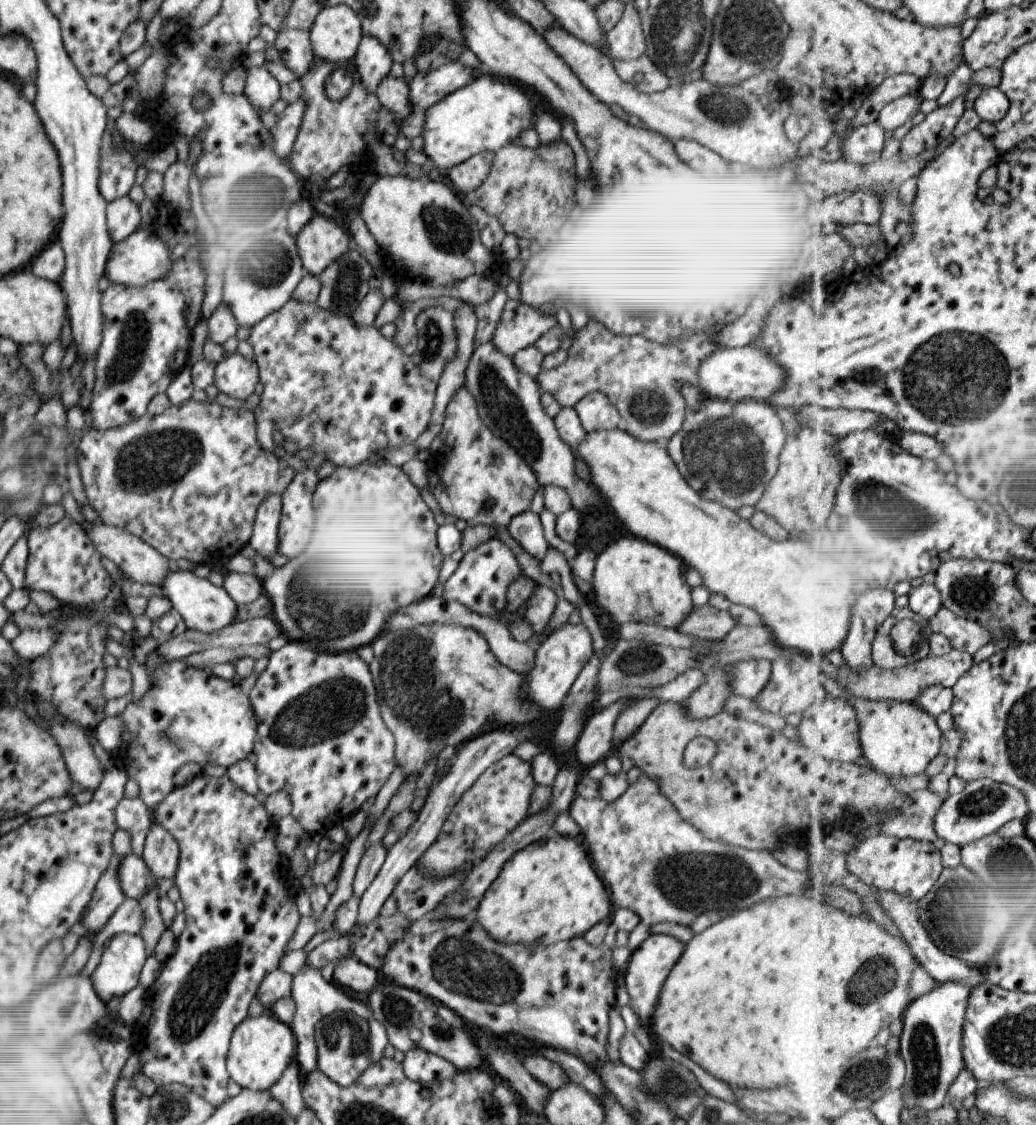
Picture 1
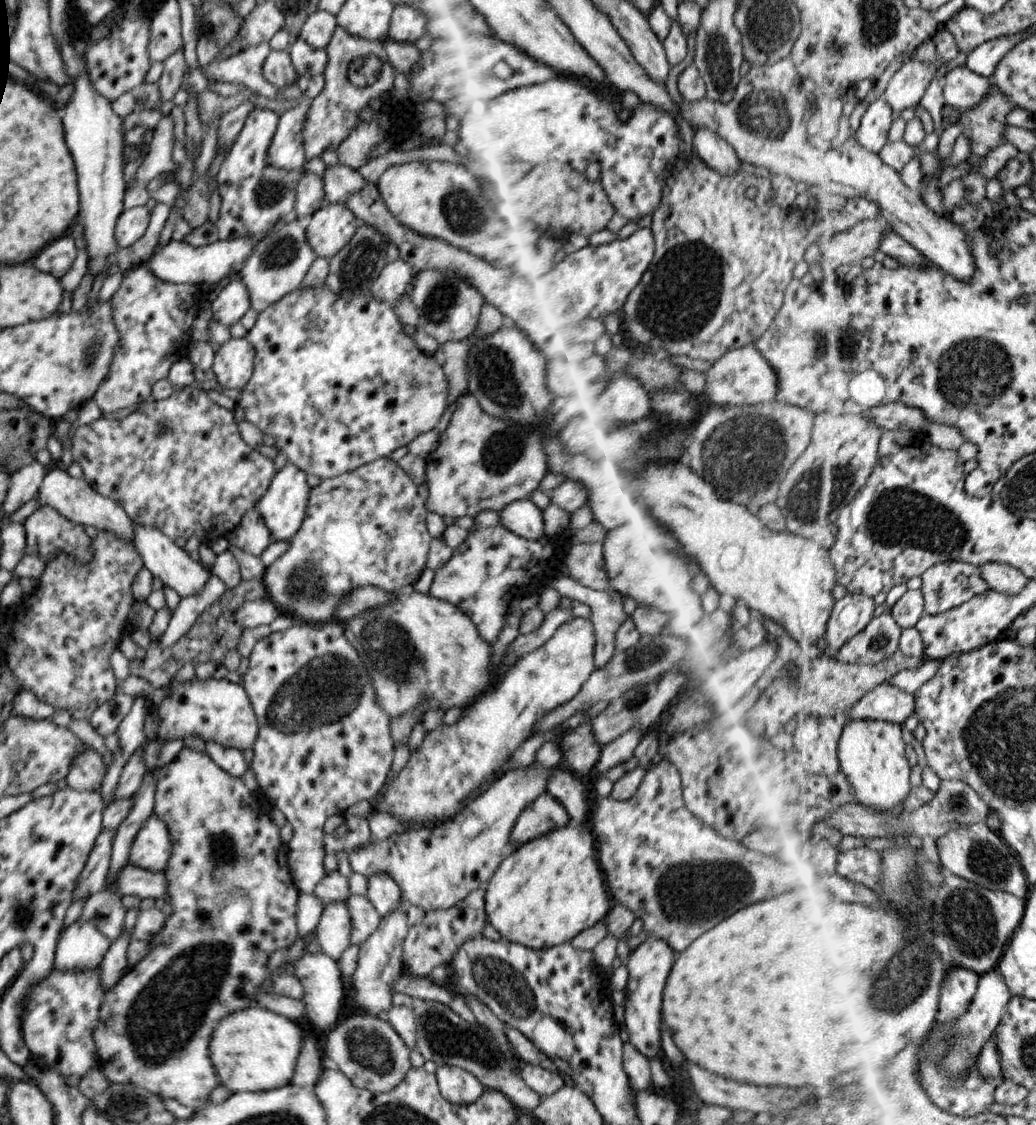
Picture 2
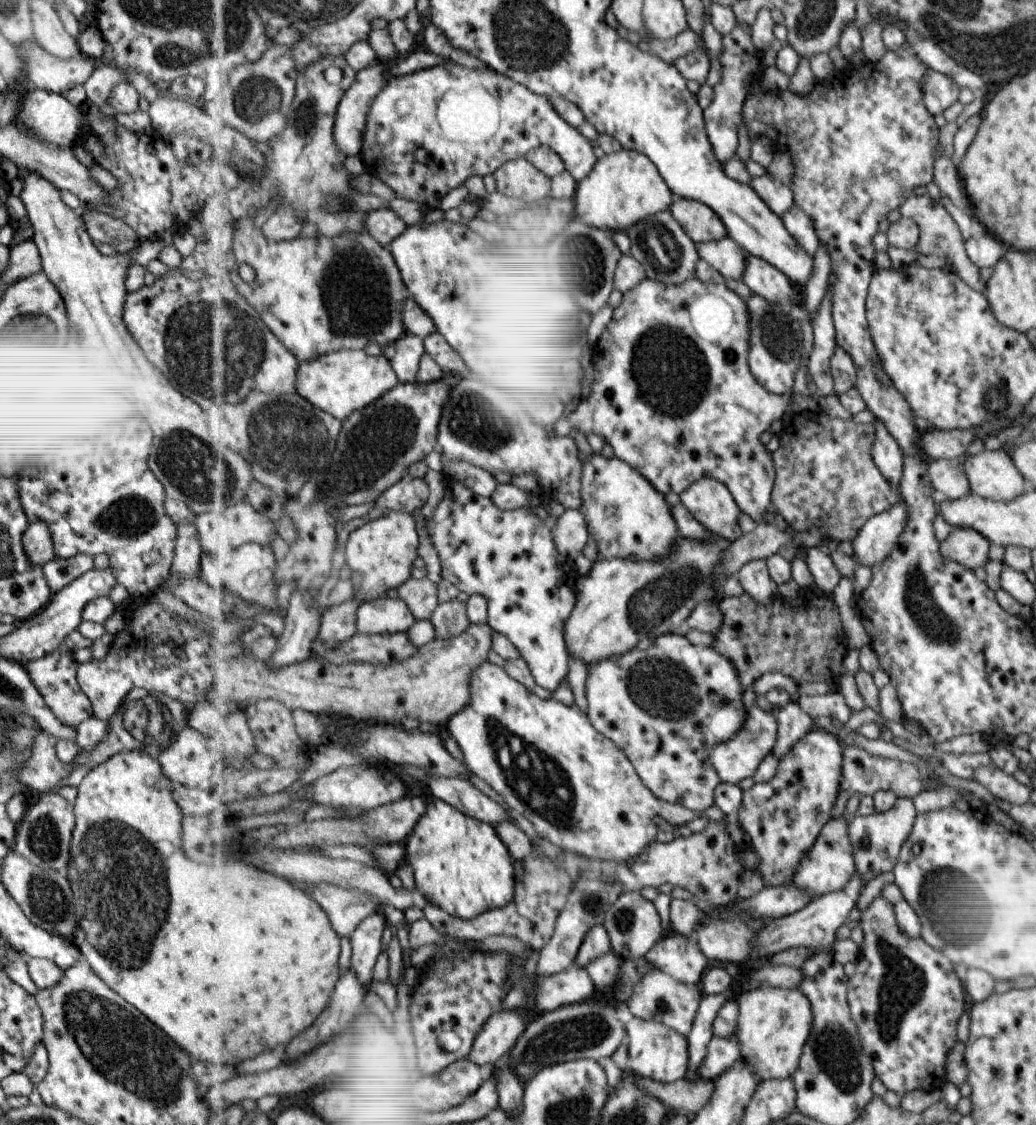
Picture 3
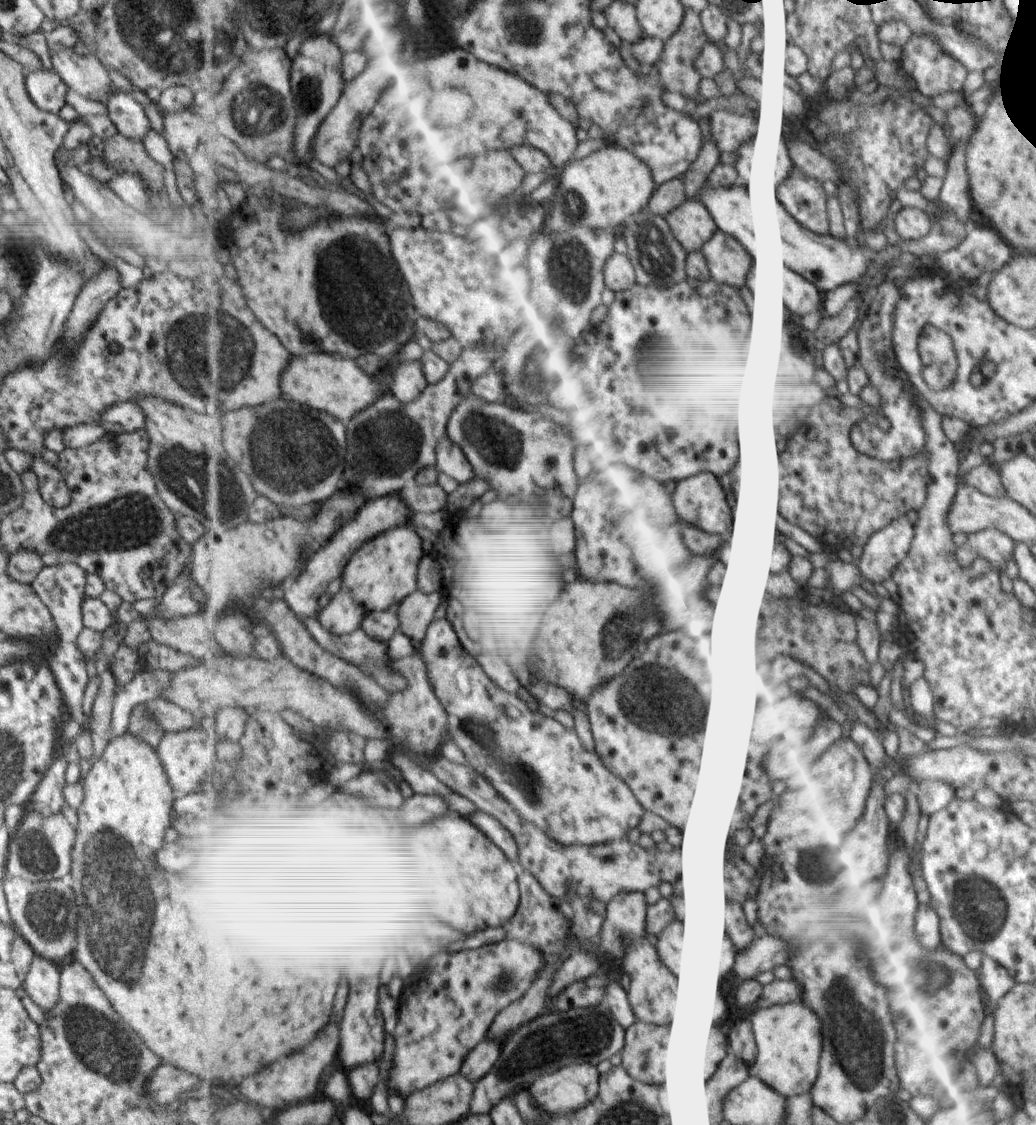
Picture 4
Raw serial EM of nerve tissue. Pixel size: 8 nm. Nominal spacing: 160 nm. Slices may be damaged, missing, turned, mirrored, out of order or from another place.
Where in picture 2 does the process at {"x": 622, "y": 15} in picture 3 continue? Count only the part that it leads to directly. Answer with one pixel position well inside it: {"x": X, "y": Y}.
{"x": 405, "y": 26}

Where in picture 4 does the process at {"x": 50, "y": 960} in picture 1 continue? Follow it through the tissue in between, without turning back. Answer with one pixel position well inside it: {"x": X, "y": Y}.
{"x": 996, "y": 983}

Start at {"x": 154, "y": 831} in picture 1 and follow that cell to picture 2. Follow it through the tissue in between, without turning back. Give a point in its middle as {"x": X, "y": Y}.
{"x": 150, "y": 847}

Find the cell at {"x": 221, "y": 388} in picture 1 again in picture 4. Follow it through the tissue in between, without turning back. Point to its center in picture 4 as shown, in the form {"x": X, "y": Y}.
{"x": 794, "y": 361}

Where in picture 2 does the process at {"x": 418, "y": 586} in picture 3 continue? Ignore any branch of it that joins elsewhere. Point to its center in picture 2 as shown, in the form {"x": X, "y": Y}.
{"x": 606, "y": 606}

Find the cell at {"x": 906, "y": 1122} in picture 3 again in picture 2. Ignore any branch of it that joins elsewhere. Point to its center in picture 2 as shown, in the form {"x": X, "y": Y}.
{"x": 132, "y": 1108}

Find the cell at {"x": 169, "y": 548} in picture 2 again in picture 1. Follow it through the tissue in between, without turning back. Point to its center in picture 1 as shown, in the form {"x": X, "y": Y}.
{"x": 203, "y": 607}

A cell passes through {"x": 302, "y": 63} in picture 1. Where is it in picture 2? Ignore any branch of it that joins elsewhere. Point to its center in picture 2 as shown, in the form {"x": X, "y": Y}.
{"x": 317, "y": 29}

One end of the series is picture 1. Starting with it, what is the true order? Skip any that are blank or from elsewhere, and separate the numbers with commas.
1, 2, 4, 3

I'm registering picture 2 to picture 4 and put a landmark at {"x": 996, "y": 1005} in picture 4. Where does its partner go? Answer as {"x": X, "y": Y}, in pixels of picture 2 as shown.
{"x": 3, "y": 1007}

